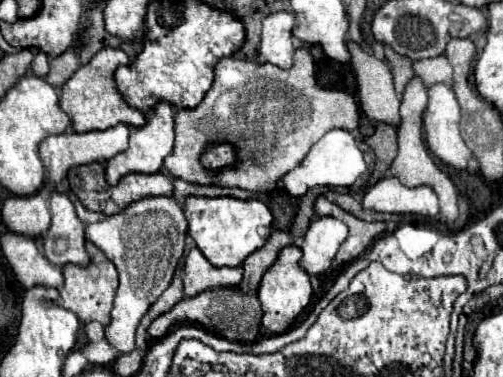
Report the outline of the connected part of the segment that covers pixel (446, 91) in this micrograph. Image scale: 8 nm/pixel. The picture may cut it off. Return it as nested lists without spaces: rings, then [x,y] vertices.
[[[437,84],[437,86],[429,88],[429,106],[427,106],[425,116],[423,116],[423,126],[425,126],[427,146],[433,152],[433,156],[437,156],[443,164],[453,166],[457,170],[467,168],[467,160],[473,154],[465,146],[461,132],[459,132],[459,104],[457,104],[455,92],[451,88],[447,88],[445,84]]]

